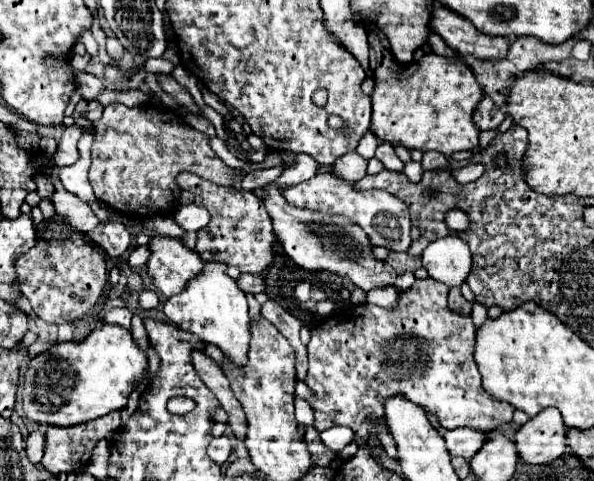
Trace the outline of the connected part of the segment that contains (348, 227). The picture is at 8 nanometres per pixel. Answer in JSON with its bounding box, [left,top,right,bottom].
[261,182,395,292]

